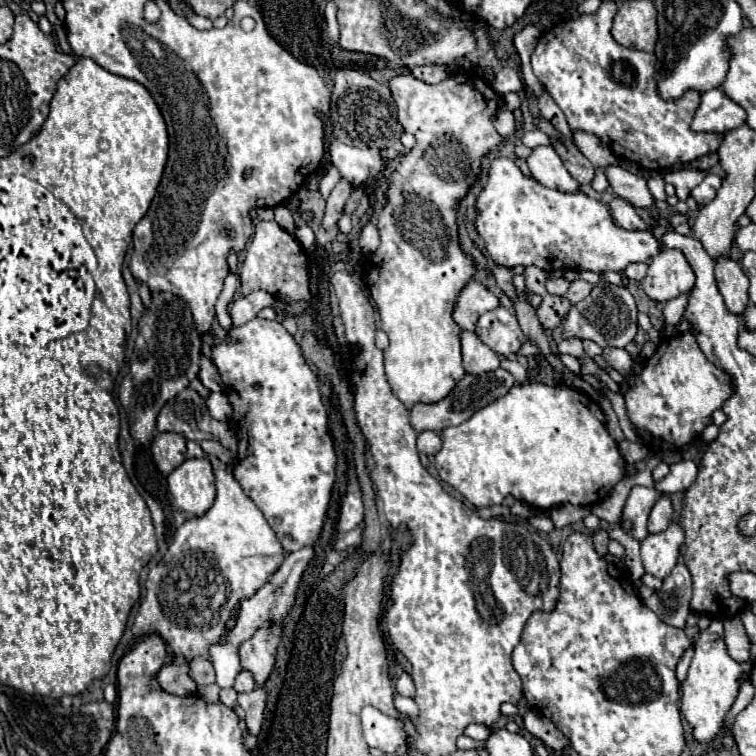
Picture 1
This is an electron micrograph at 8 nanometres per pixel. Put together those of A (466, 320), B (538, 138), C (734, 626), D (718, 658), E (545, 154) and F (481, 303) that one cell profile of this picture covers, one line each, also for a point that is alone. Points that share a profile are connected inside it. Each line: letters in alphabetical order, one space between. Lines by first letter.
A F
B
C
D
E

